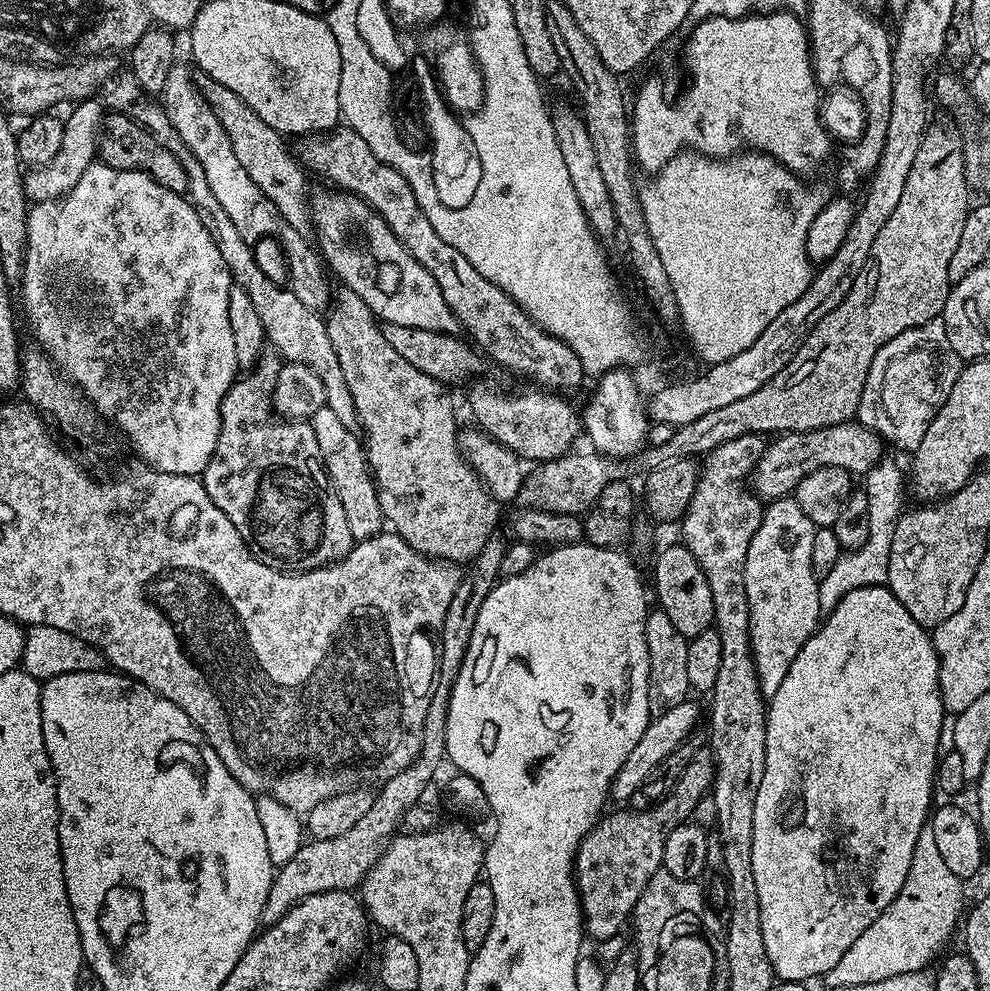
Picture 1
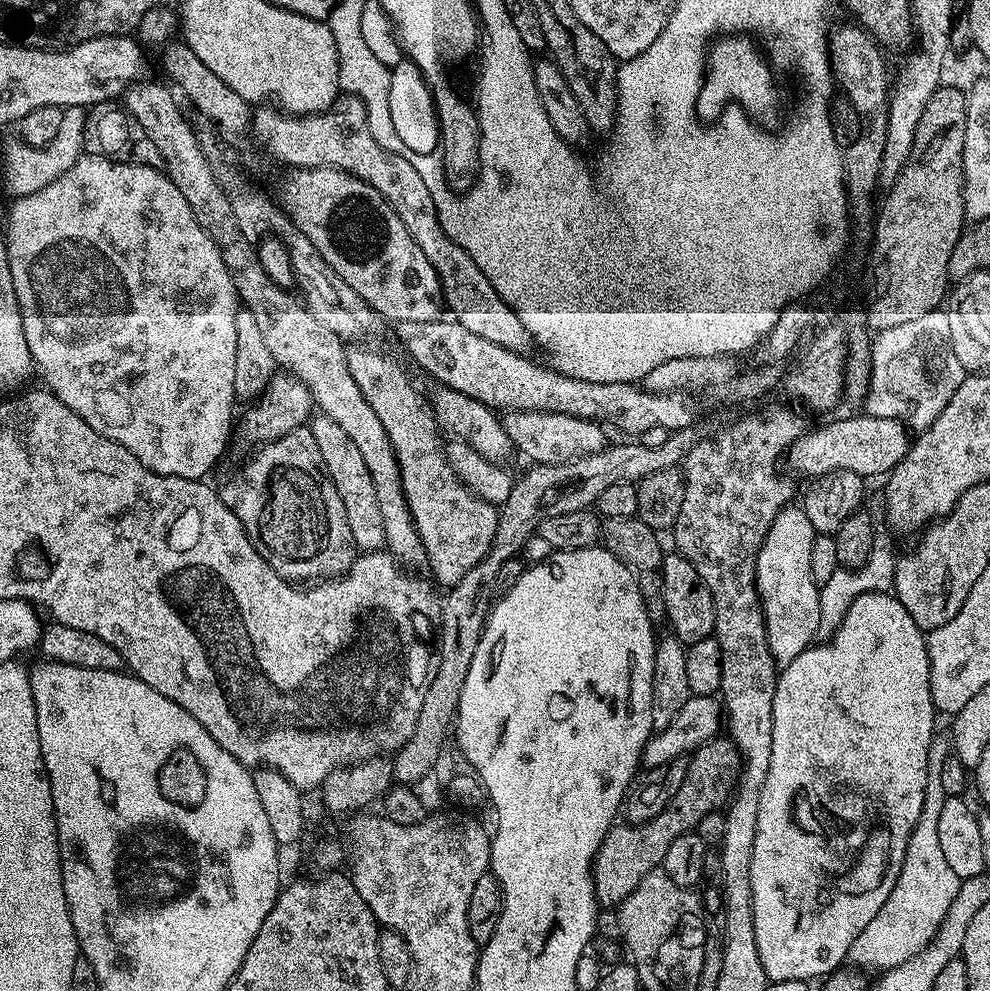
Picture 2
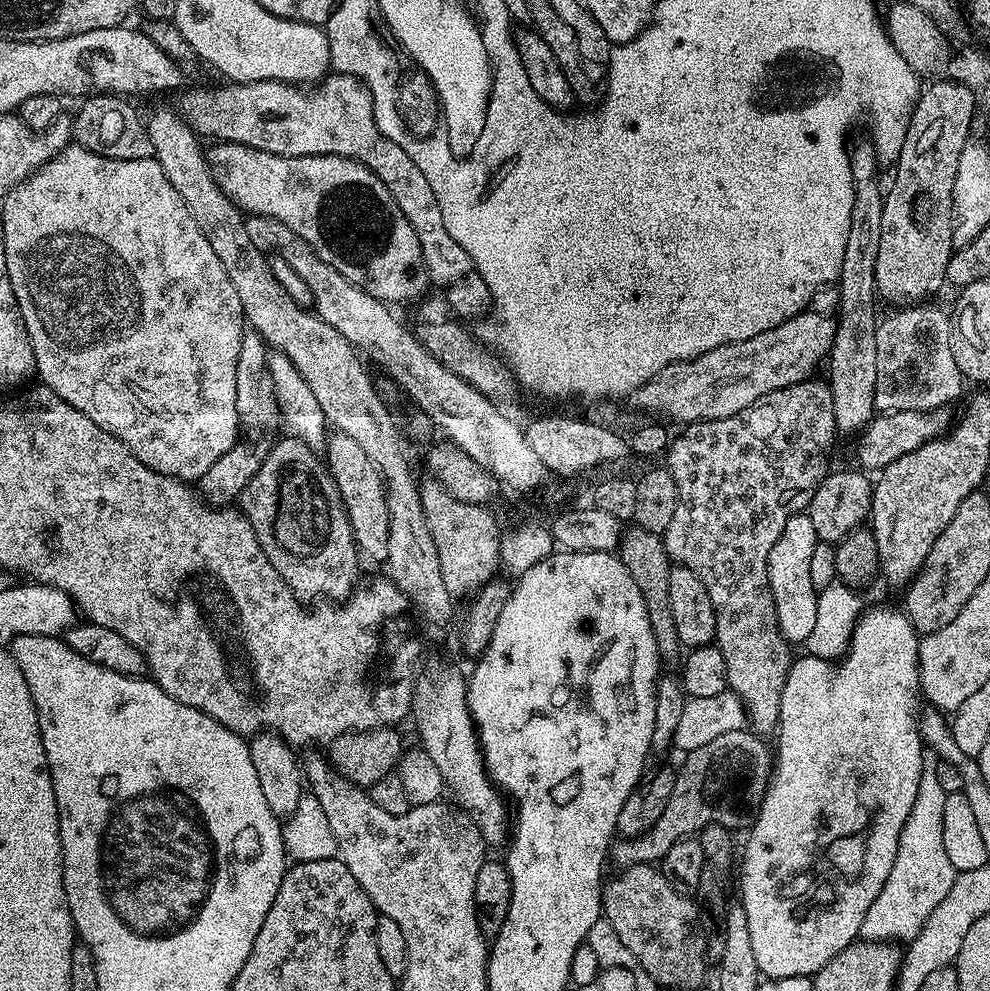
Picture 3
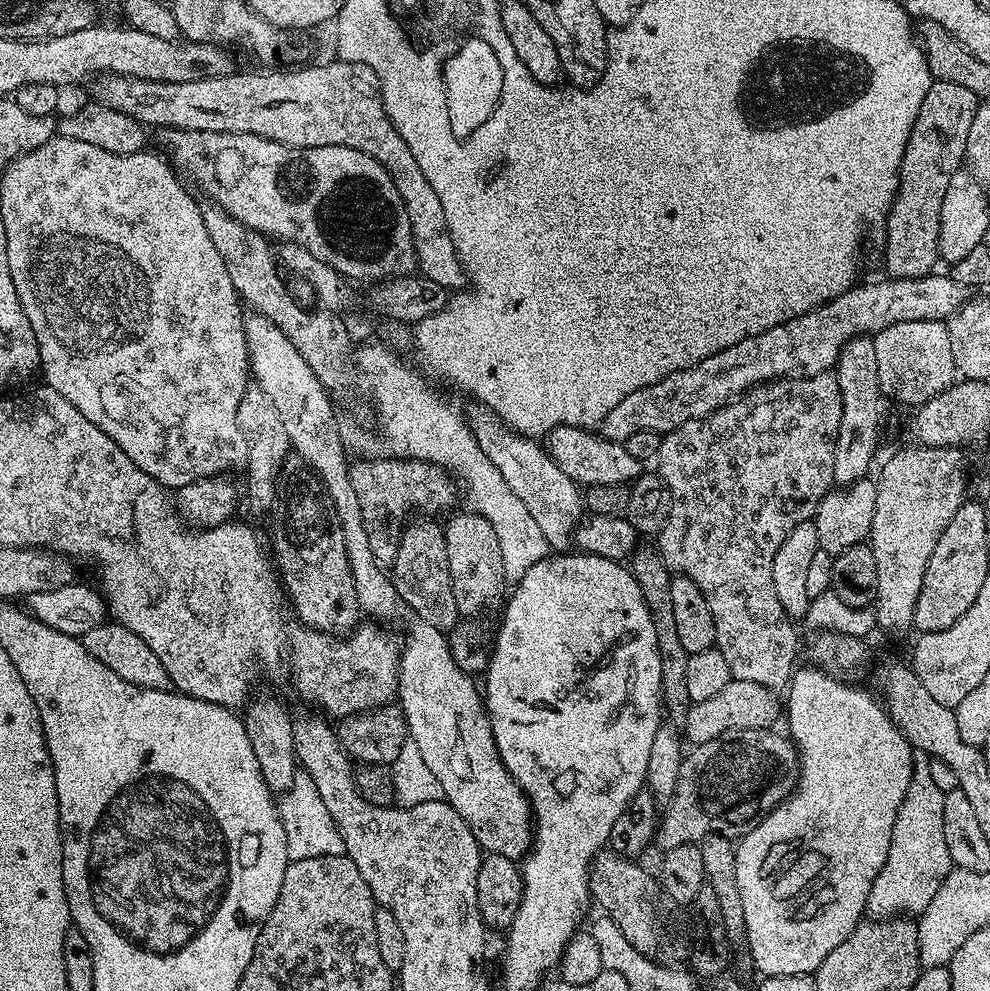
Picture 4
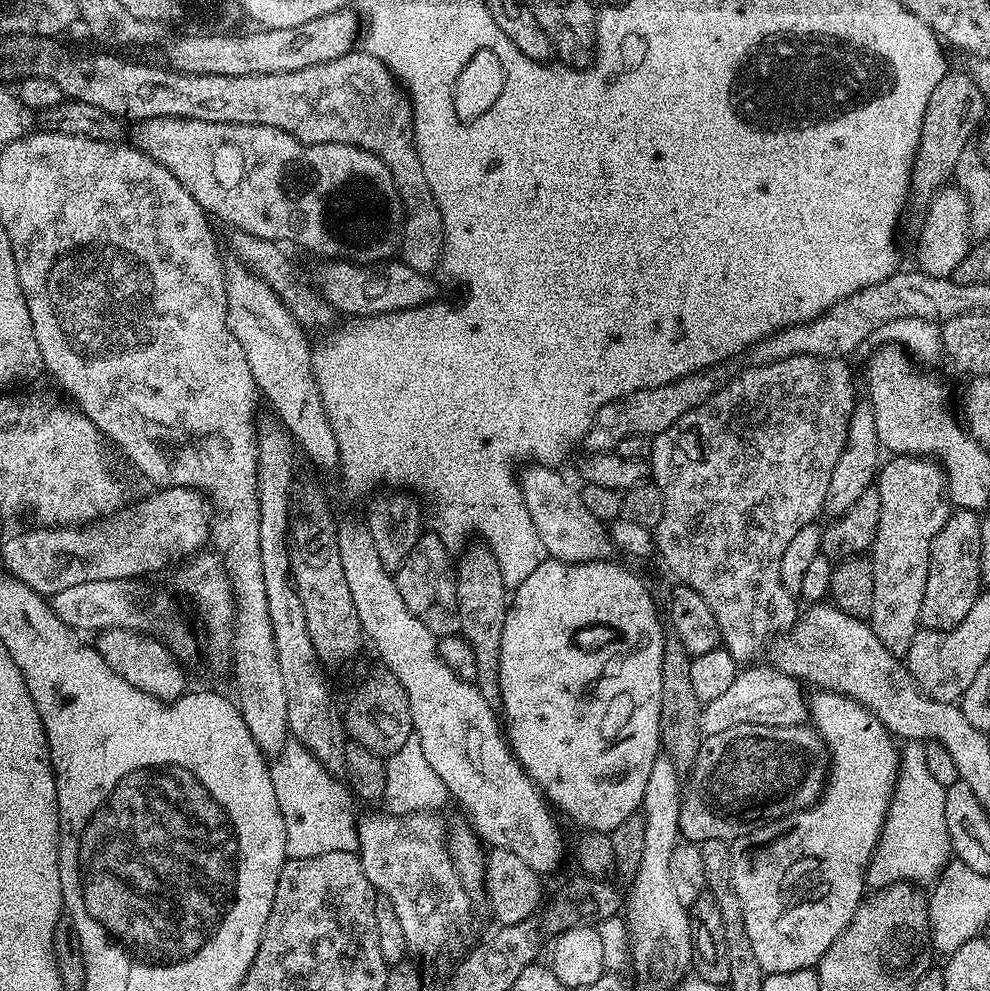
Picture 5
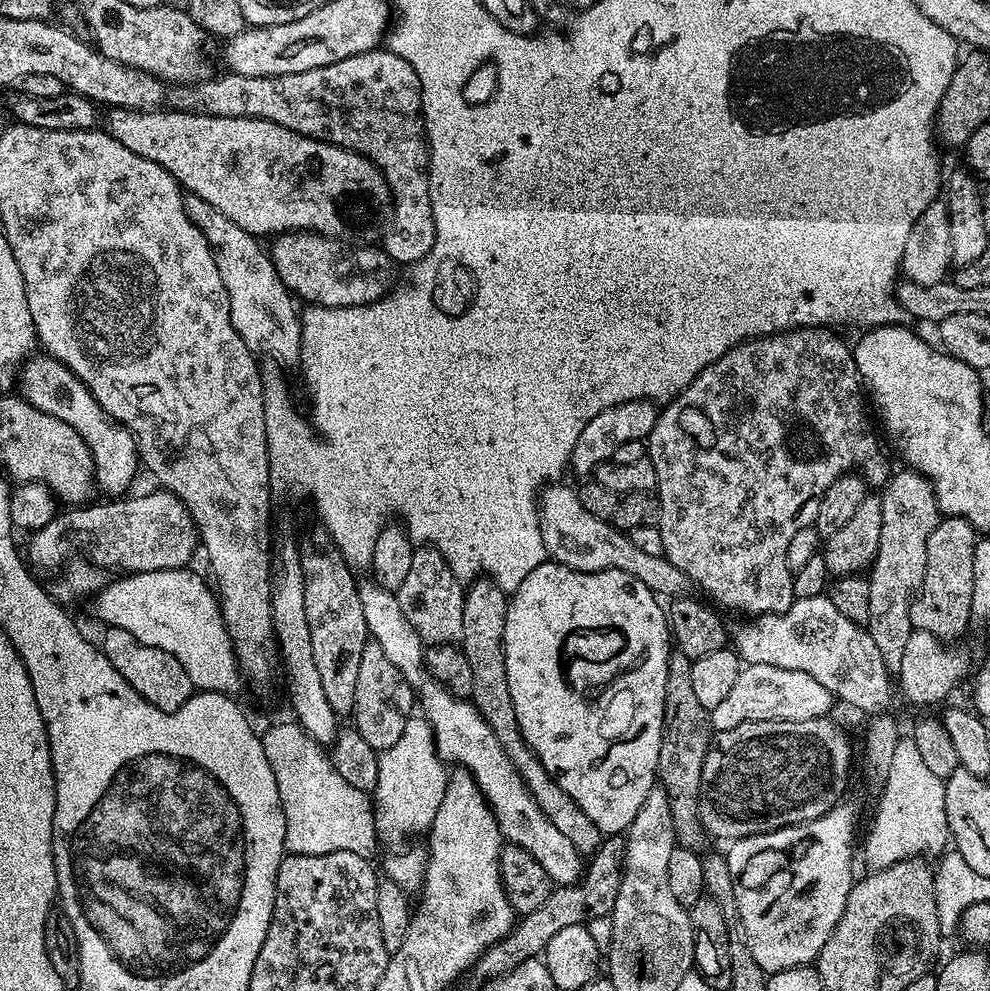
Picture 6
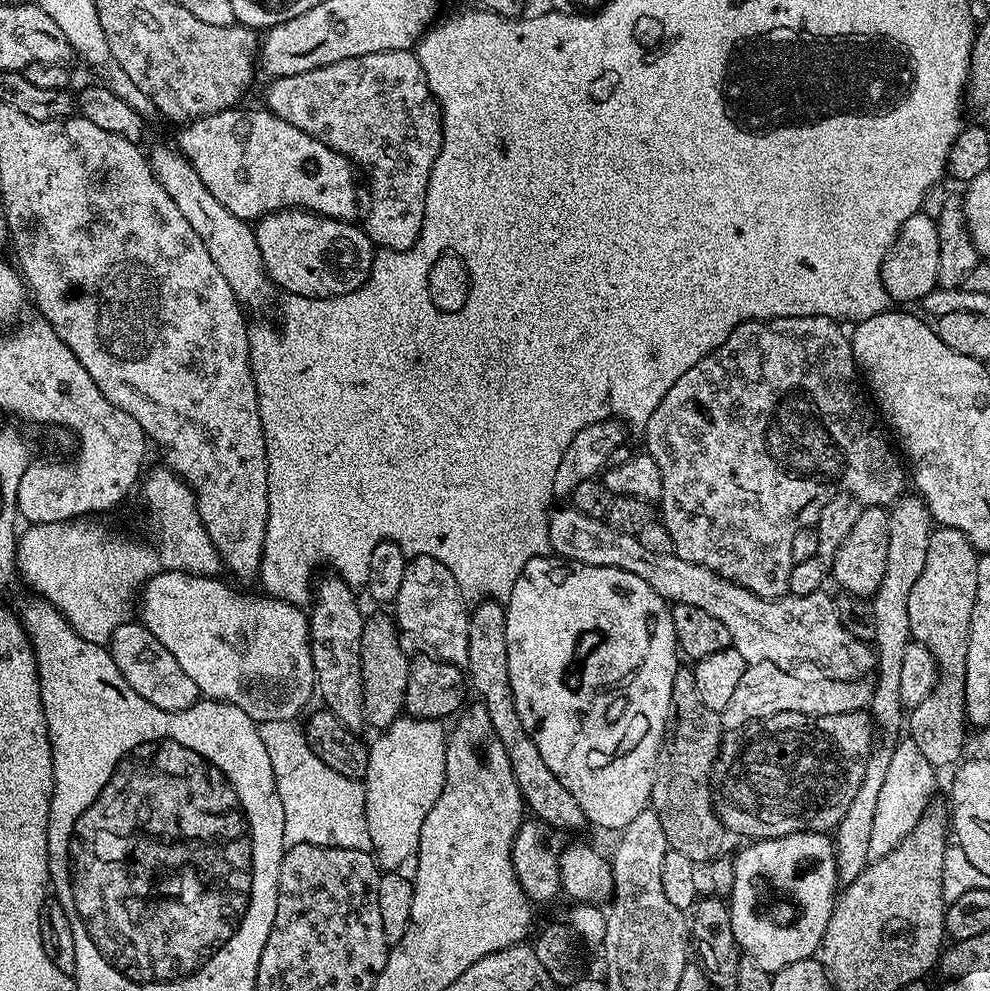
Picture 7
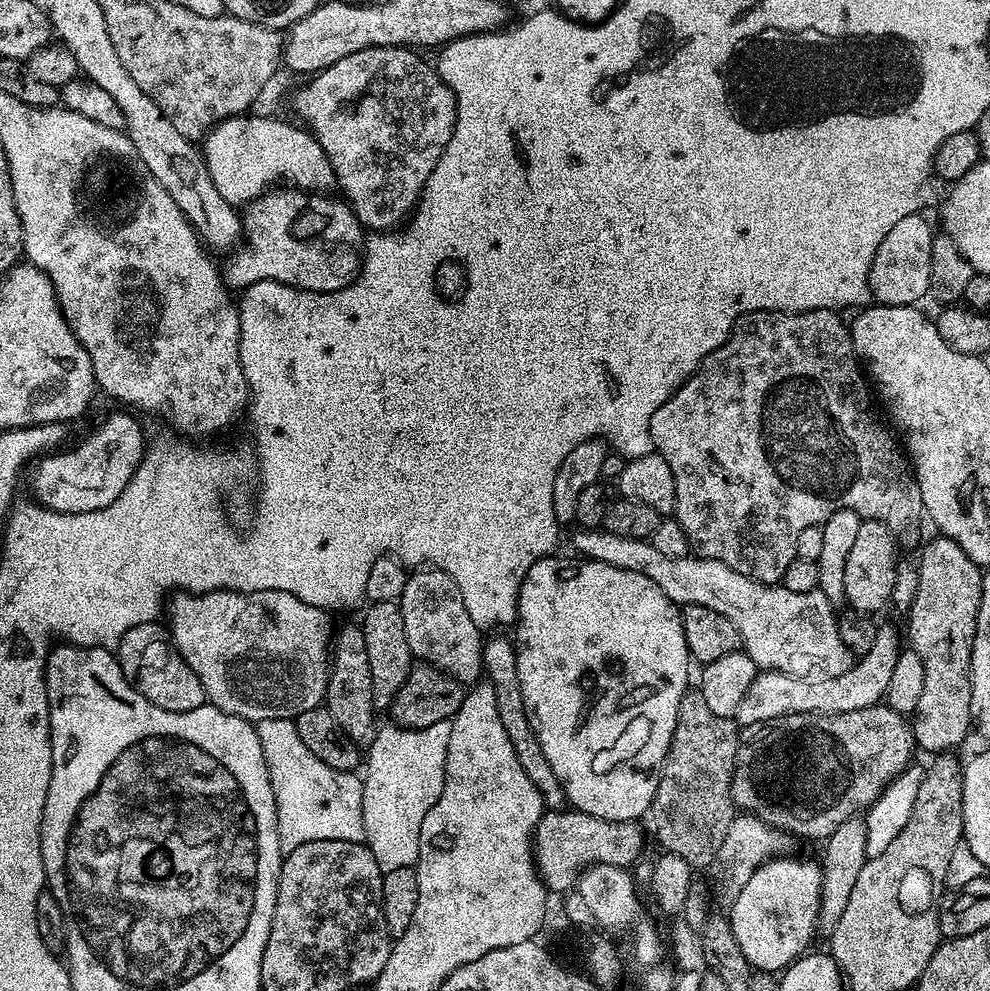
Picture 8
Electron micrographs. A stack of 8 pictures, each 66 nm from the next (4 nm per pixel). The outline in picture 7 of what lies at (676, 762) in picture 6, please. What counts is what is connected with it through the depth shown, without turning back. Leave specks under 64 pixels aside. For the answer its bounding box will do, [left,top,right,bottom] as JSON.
[650,667,726,866]

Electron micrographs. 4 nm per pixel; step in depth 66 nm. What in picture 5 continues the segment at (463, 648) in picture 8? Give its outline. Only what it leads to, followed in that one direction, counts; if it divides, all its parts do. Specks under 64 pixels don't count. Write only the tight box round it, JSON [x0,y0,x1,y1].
[396,534,460,637]

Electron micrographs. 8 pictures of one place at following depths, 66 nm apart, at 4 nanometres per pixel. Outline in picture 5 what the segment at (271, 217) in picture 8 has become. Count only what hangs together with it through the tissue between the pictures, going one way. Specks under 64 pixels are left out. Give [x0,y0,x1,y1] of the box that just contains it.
[318,258,438,318]

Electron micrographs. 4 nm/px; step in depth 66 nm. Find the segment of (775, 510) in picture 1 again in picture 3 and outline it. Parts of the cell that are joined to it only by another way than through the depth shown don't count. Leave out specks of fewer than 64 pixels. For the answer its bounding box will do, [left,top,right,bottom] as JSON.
[768,514,817,646]

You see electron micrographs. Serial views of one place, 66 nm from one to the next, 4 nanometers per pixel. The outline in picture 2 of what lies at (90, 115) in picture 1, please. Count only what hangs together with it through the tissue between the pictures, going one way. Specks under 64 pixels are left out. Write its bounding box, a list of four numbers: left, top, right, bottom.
[4,106,88,197]

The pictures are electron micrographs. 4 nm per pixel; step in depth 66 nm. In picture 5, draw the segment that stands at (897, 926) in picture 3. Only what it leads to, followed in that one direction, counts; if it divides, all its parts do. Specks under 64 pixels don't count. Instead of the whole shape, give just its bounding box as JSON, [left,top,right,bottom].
[866,742,953,889]

